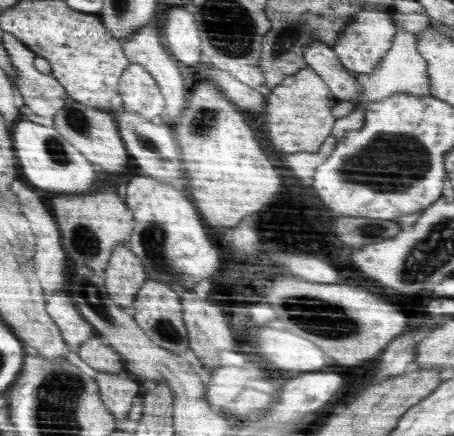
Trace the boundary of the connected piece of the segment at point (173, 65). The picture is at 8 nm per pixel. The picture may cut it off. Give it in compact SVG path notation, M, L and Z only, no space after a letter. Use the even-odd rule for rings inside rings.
M148 23L142 29L138 29L136 35L132 35L130 39L117 39L117 41L121 44L130 63L142 65L149 71L149 74L153 75L157 85L159 85L167 106L164 113L159 116L158 122L169 123L170 127L177 125L181 112L187 106L185 88L189 84L189 80L185 77L186 70L165 47L160 28L155 23Z

